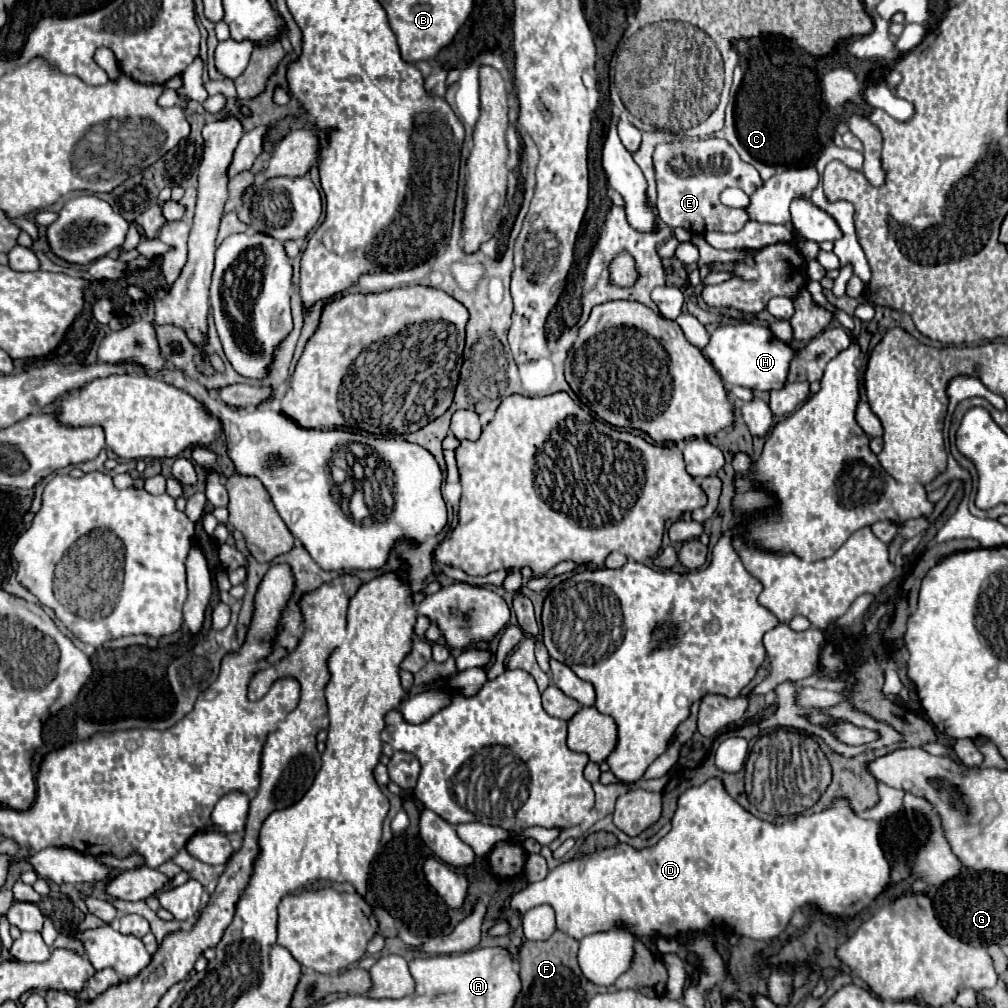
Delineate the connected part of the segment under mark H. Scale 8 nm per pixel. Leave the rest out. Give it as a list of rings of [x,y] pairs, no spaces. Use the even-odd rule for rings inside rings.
[[[732,324],[732,326],[718,326],[704,348],[708,360],[716,368],[716,372],[730,384],[738,384],[744,388],[756,390],[772,390],[782,388],[786,384],[786,374],[790,360],[796,352],[788,346],[788,342],[772,340],[768,326],[762,324]]]

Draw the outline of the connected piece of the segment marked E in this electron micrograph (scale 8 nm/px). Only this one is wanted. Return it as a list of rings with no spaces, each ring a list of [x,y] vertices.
[[[720,138],[708,140],[676,140],[670,144],[658,144],[654,150],[654,170],[658,184],[658,214],[672,228],[686,228],[692,234],[714,232],[738,232],[748,214],[742,208],[726,208],[720,202],[720,192],[728,186],[736,186],[746,194],[752,194],[762,186],[758,170],[740,160],[738,152]]]

